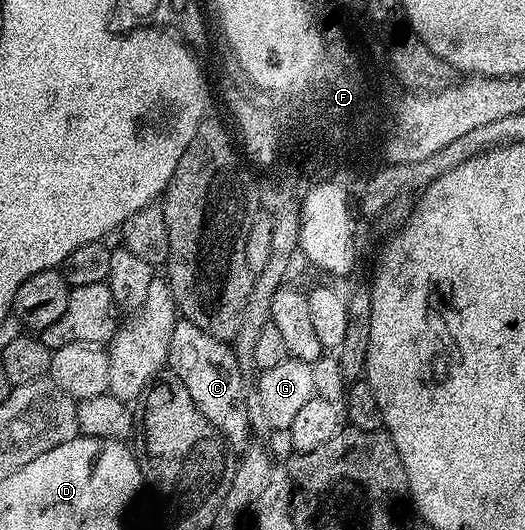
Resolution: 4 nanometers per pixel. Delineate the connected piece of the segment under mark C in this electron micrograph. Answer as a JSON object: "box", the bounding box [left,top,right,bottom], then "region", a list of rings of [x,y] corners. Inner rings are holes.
{"box":[167,318,250,450],"region":[[[183,318],[177,319],[174,334],[170,334],[170,350],[167,367],[172,368],[171,375],[190,390],[190,398],[194,398],[194,406],[202,410],[206,422],[218,430],[218,434],[229,449],[244,450],[250,444],[250,425],[248,423],[248,407],[244,401],[245,373],[240,371],[240,363],[235,351],[225,341],[206,334],[206,330],[198,330],[194,322]]]}

